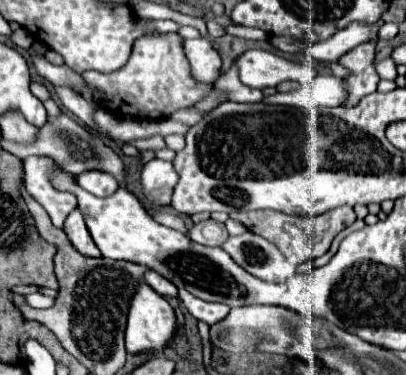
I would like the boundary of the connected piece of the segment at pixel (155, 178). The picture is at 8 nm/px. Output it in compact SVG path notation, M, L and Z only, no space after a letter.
M157 158L147 162L141 172L141 184L143 184L145 198L153 206L157 208L169 206L173 188L177 184L177 174L173 170L173 164L165 160L157 160Z

